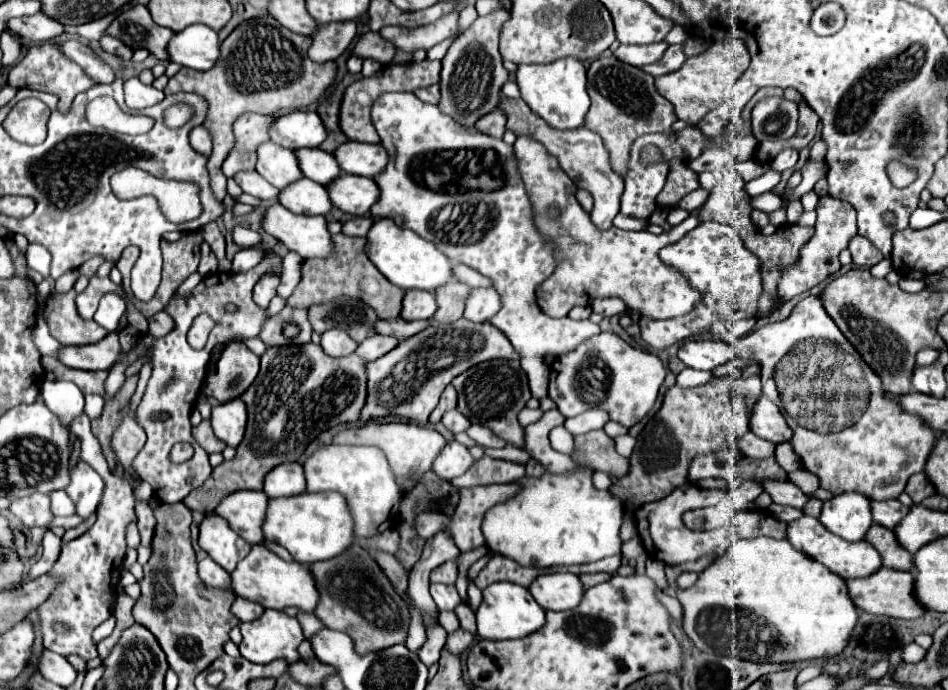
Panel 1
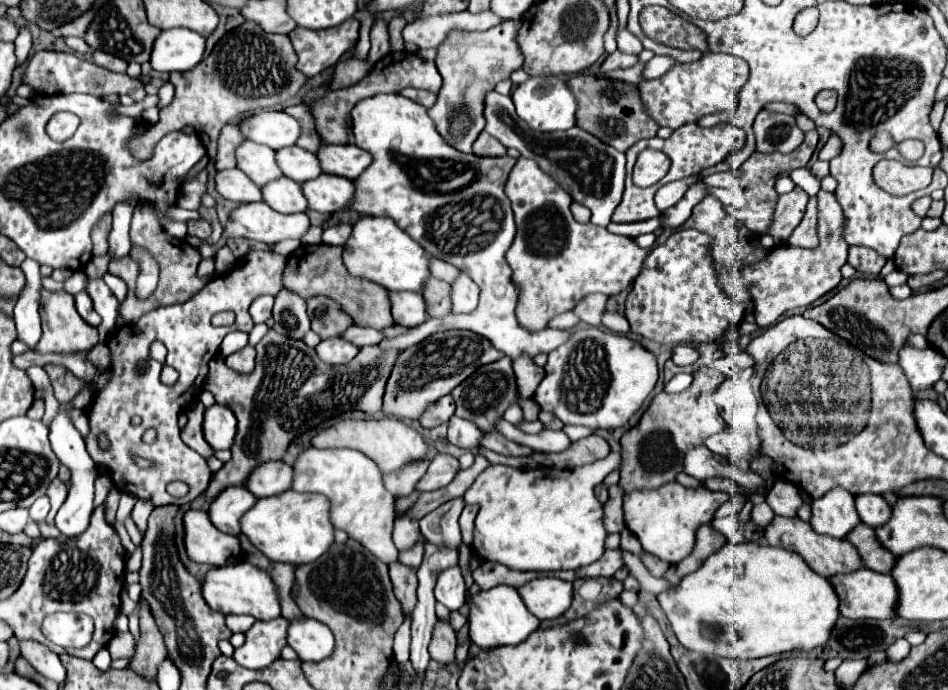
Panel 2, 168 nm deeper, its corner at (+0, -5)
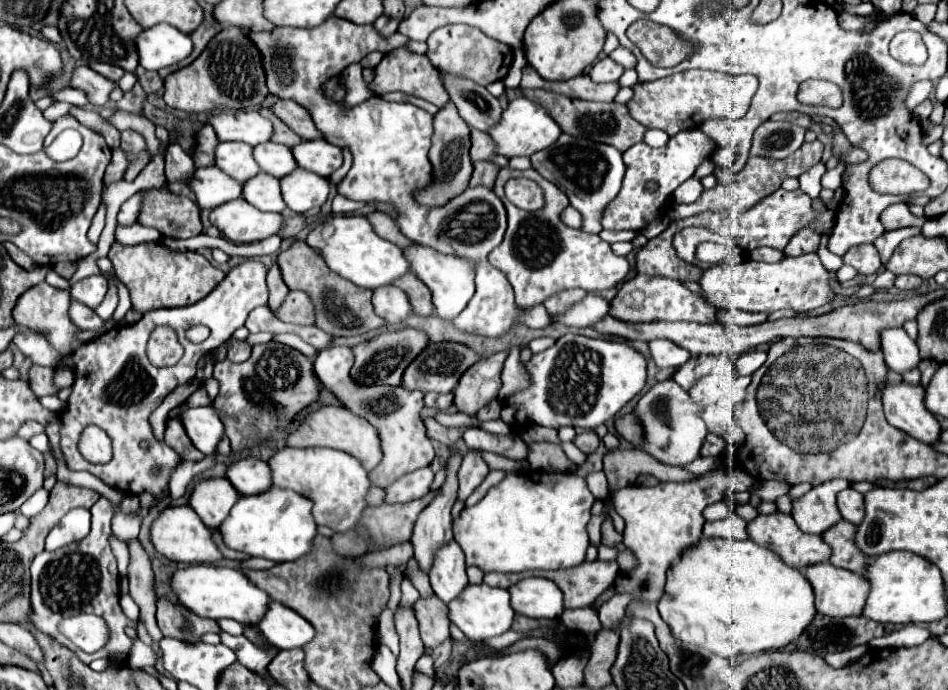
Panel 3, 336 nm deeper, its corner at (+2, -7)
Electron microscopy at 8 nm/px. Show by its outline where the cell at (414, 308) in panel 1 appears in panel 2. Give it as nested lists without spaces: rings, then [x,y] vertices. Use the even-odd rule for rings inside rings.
[[[411,291],[389,293],[389,301],[391,301],[391,315],[397,325],[417,327],[427,319],[425,301],[419,293],[411,293]]]

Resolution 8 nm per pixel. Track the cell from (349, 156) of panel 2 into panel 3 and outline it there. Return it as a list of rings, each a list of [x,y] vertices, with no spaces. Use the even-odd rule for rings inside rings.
[[[325,139],[317,141],[303,141],[293,147],[293,155],[299,167],[313,171],[321,177],[329,177],[343,165],[343,151]]]

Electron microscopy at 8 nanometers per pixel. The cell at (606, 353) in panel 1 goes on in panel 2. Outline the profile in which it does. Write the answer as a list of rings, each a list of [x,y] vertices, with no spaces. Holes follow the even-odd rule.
[[[597,327],[577,329],[569,339],[549,353],[545,379],[533,393],[541,411],[553,413],[565,425],[585,425],[597,429],[623,427],[643,405],[657,383],[655,355],[629,337],[607,333]]]

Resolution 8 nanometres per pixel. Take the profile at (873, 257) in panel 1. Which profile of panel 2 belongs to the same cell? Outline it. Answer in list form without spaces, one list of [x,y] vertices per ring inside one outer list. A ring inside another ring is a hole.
[[[849,247],[847,263],[865,275],[879,275],[881,267],[885,265],[885,257],[869,247]]]

